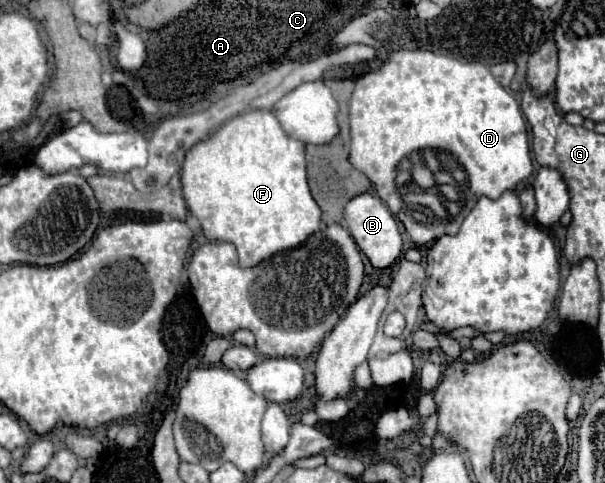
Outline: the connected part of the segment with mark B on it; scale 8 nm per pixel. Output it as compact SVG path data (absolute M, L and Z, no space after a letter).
M365 192L365 194L351 198L345 206L345 222L347 222L347 230L355 238L357 246L371 260L371 264L375 268L387 268L399 258L401 248L403 248L401 234L399 234L399 228L397 228L393 214L389 212L387 204L379 196Z

